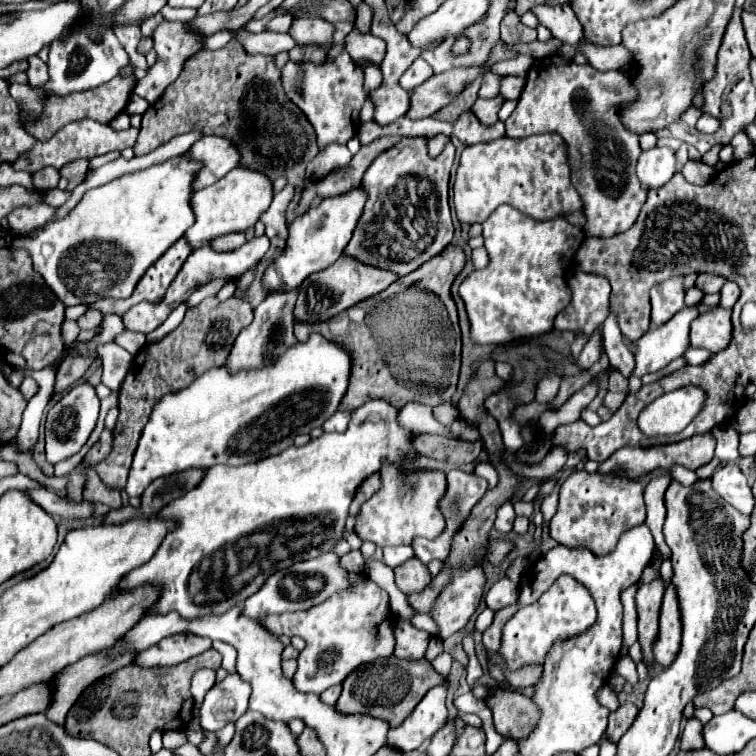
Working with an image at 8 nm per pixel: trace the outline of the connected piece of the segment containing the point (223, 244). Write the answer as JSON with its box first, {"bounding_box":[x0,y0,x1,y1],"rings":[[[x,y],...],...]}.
{"bounding_box":[212,232,246,252],"rings":[[[244,232],[232,234],[232,236],[220,236],[220,240],[212,240],[212,250],[216,252],[232,252],[236,248],[240,248],[246,242]]]}

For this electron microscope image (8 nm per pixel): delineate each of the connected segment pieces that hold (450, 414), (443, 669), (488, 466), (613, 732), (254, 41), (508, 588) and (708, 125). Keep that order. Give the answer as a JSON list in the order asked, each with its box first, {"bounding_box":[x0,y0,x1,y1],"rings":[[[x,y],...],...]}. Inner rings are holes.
[{"bounding_box":[434,402,458,424],"rings":[[[448,402],[448,404],[440,404],[434,408],[434,418],[440,422],[440,424],[450,424],[454,418],[458,416],[458,410]]]},{"bounding_box":[431,652,452,676],"rings":[[[444,652],[439,655],[435,660],[431,662],[432,667],[436,672],[442,674],[442,676],[448,676],[451,666],[452,666],[452,657],[450,654]]]},{"bounding_box":[474,462,498,489],"rings":[[[490,462],[476,463],[474,473],[488,482],[488,489],[492,489],[498,483],[498,473],[496,472],[494,465]]]},{"bounding_box":[608,702,638,742],"rings":[[[626,702],[626,704],[622,704],[616,712],[612,712],[610,714],[610,722],[608,722],[608,736],[614,740],[614,742],[618,742],[620,740],[620,736],[632,726],[632,722],[636,720],[636,716],[638,716],[638,706],[634,706],[632,702]]]},{"bounding_box":[236,30,298,54],"rings":[[[238,30],[236,38],[242,42],[246,52],[264,52],[264,54],[278,54],[284,50],[292,50],[298,42],[288,32],[272,32],[264,30],[260,34],[250,34],[246,30]]]},{"bounding_box":[486,578,518,610],"rings":[[[510,578],[498,580],[486,594],[486,604],[492,610],[500,610],[508,604],[514,604],[518,600],[518,584],[512,582]]]},{"bounding_box":[696,114,718,132],"rings":[[[702,114],[702,116],[698,118],[696,128],[698,128],[698,130],[704,130],[704,132],[714,132],[714,130],[718,128],[718,120],[712,118],[710,114]]]}]

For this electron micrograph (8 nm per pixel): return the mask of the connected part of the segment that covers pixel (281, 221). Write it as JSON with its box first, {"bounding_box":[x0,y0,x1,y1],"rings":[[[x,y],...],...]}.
{"bounding_box":[260,184,294,238],"rings":[[[288,184],[282,192],[278,192],[270,204],[270,210],[260,216],[260,220],[266,224],[266,236],[268,238],[288,238],[288,222],[286,222],[286,208],[294,198],[294,186]]]}

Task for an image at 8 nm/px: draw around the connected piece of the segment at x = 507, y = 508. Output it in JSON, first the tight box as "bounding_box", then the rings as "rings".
{"bounding_box":[494,502,514,534],"rings":[[[506,502],[498,508],[498,518],[496,518],[496,524],[494,528],[500,532],[500,534],[508,534],[512,530],[512,524],[514,524],[514,508],[512,508],[512,502]]]}

